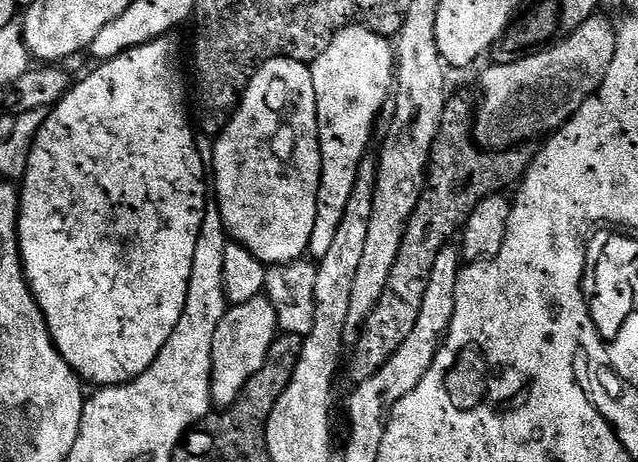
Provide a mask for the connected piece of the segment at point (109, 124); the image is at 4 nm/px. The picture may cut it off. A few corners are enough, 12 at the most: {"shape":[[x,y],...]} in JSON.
{"shape":[[171,38],[22,168],[20,261],[85,384],[144,373],[210,206]]}

